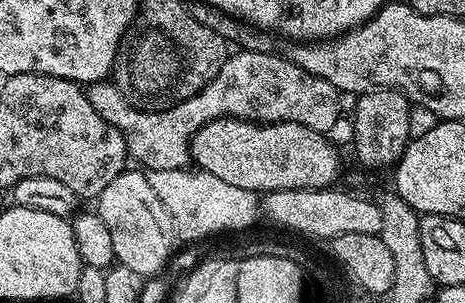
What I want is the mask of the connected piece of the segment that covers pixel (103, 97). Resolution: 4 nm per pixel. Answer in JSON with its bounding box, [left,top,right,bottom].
[86,49,342,170]

